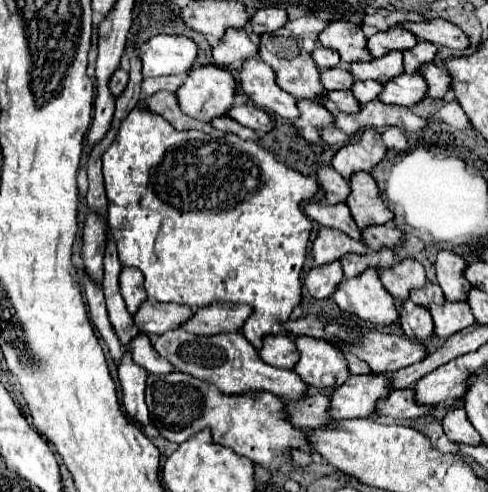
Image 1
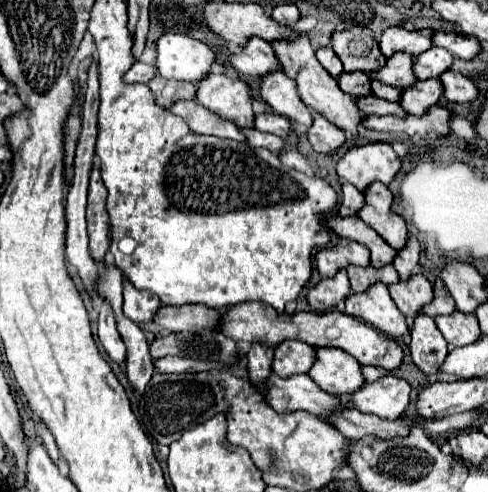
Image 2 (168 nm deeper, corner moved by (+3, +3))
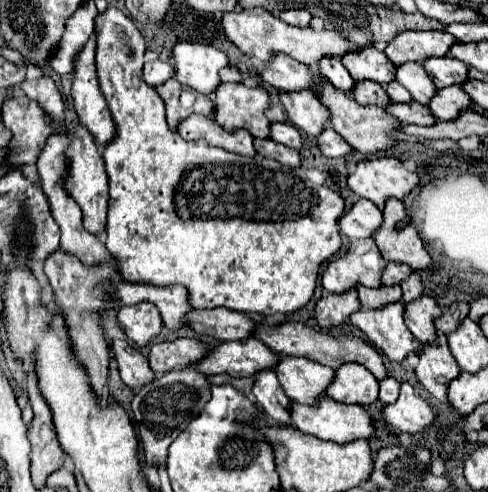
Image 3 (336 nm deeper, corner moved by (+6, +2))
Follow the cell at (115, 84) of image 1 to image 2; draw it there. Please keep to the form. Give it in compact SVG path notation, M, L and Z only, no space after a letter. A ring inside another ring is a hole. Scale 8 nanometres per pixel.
M135 61L123 79L125 79L125 83L147 83L151 77L155 77L155 67Z

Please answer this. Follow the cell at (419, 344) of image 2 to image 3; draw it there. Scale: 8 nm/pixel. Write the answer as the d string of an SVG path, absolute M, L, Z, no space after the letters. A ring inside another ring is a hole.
M440 332L440 344L436 348L422 348L420 364L416 368L420 384L442 404L448 404L448 384L460 376L460 368L448 348L446 336Z

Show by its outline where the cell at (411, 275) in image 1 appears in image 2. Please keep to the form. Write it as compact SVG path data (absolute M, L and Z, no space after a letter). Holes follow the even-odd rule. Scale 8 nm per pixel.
M413 273L409 279L401 279L399 283L389 285L389 293L407 319L413 319L421 307L433 299L431 283L425 275L419 273Z

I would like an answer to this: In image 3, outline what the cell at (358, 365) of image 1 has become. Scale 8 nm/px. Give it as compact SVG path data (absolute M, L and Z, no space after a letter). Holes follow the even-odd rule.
M392 376L380 380L380 402L382 404L392 404L398 398L400 392L400 382L394 380Z

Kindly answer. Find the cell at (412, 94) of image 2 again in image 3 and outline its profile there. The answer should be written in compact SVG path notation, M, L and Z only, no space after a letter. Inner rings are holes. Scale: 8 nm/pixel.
M452 86L438 90L428 108L438 120L456 120L464 110L470 110L472 104L472 98L460 86Z

